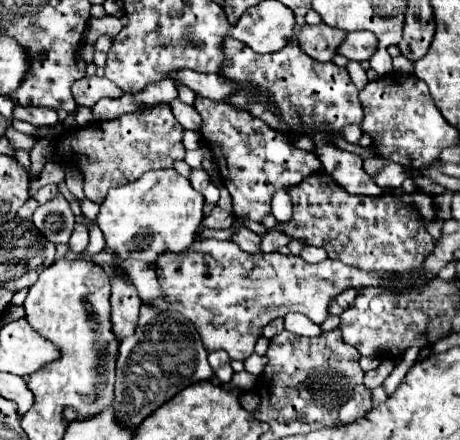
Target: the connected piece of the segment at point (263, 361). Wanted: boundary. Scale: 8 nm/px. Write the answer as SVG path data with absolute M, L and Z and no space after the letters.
M253 353L249 359L245 359L245 371L253 373L253 375L261 375L265 365L267 365L267 357L261 357L257 353Z

